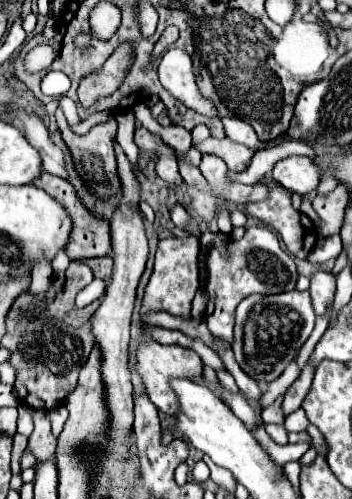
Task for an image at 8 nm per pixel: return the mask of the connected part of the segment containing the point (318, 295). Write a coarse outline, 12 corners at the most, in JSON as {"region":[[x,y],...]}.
{"region":[[328,272],[310,278],[316,314],[326,314],[334,300],[336,278]]}

